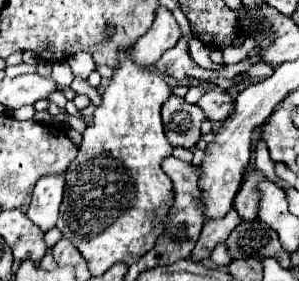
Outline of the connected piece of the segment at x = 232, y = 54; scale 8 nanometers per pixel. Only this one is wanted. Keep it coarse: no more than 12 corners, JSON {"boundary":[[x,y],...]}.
{"boundary":[[252,37],[241,46],[222,50],[224,64],[236,64],[245,59],[256,46]]}

